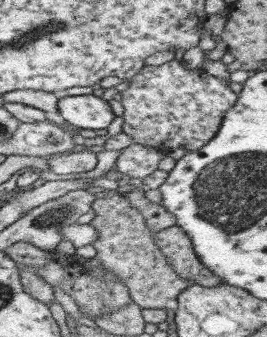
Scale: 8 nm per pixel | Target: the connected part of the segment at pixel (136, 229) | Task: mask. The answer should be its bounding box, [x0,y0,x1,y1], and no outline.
[89,193,191,309]

